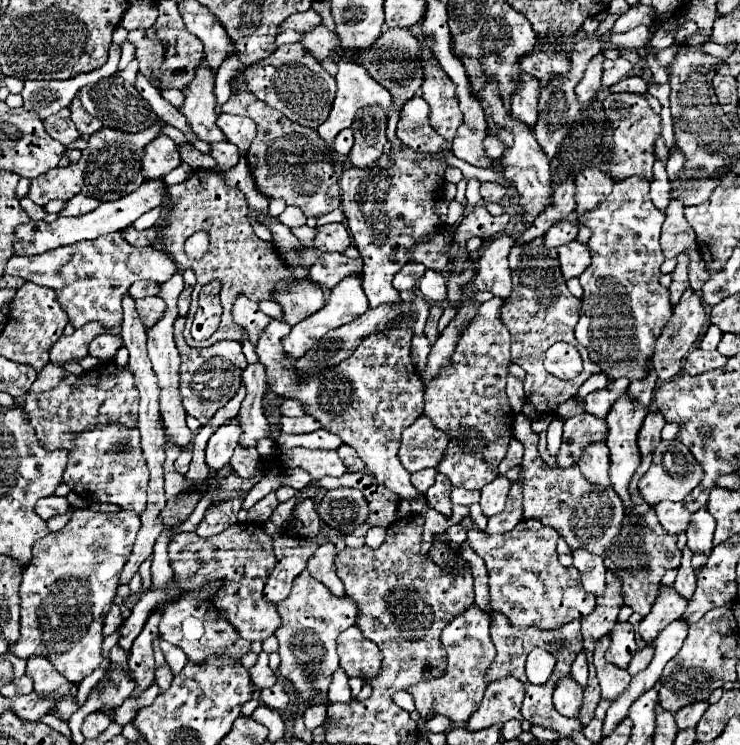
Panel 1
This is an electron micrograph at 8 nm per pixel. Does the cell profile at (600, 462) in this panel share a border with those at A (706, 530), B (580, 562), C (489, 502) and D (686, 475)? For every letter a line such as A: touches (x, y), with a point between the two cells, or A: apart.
A: apart
B: apart
C: apart
D: apart

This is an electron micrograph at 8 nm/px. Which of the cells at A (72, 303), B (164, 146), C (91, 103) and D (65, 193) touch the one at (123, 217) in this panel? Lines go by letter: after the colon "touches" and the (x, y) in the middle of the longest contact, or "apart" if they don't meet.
A: touches (67, 244)
B: touches (154, 178)
C: apart
D: touches (124, 194)

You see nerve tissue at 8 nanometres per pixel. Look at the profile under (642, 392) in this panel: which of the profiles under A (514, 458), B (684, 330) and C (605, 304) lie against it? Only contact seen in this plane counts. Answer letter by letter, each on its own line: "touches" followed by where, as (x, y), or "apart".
A: apart
B: touches (655, 373)
C: touches (642, 378)

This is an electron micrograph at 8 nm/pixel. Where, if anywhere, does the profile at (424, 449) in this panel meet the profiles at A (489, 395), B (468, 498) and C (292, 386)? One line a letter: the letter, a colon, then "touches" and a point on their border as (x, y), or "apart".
A: touches (439, 430)
B: apart
C: touches (398, 445)

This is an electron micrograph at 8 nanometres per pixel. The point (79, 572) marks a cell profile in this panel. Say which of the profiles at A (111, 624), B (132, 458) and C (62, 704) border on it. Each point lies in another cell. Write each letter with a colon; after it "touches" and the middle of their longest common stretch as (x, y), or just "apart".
A: touches (103, 621)
B: touches (131, 510)
C: touches (53, 667)

